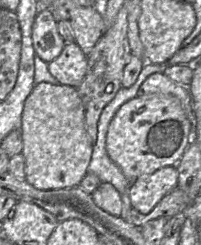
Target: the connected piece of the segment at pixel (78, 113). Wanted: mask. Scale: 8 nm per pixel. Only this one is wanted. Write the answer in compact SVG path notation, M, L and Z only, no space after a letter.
M45 82L34 85L23 106L21 140L25 181L29 185L37 190L79 186L87 172L93 144L85 129L84 107L77 89Z

